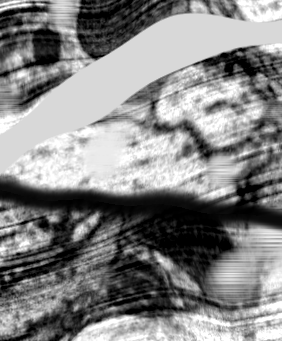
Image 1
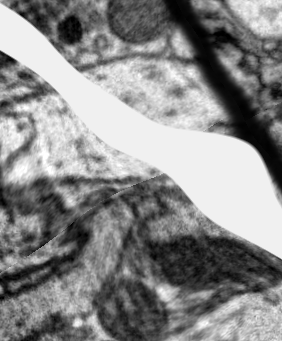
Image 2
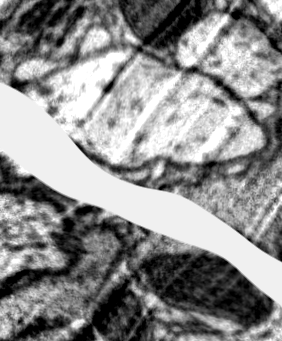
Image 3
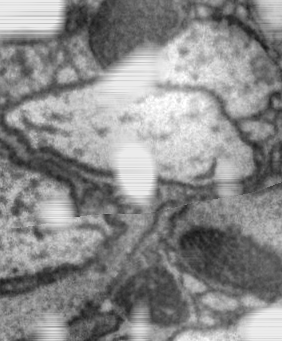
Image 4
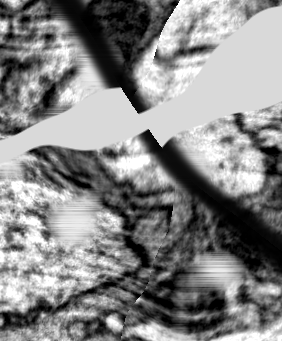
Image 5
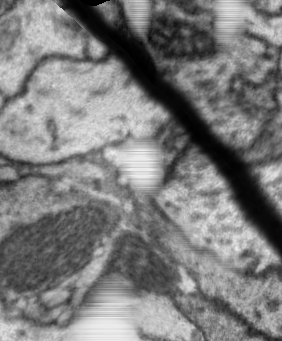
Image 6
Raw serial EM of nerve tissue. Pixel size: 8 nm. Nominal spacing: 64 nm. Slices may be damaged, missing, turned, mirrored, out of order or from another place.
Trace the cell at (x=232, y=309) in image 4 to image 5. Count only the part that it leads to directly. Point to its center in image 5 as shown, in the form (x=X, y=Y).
(x=266, y=294)

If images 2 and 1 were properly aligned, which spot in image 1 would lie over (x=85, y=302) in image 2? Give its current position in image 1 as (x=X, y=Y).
(x=93, y=283)

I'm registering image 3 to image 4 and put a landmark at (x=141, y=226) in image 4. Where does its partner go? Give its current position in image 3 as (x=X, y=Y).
(x=119, y=252)

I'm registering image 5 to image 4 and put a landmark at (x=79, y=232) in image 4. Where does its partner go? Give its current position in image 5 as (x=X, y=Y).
(x=89, y=260)

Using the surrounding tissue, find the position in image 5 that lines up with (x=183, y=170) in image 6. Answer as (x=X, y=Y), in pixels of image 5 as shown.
(x=129, y=231)

